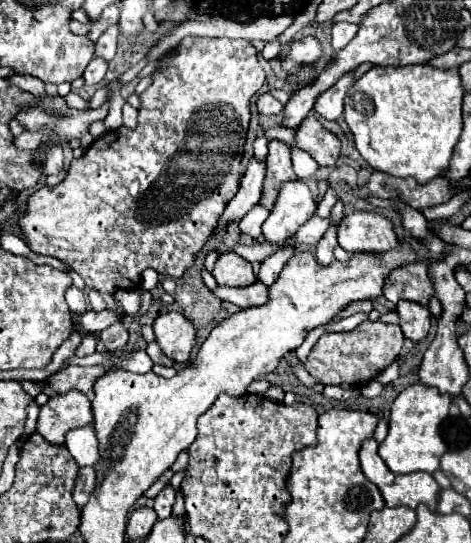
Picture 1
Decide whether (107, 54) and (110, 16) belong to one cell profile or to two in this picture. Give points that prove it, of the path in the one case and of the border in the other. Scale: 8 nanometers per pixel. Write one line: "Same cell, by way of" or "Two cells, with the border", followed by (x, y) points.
Two cells, with the border (95, 43), (99, 39), (99, 36), (103, 34), (103, 32), (105, 32), (105, 30), (108, 30), (111, 26), (118, 25)

